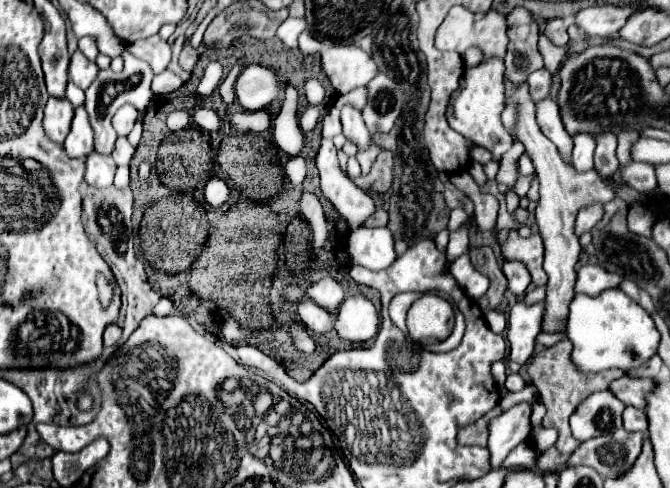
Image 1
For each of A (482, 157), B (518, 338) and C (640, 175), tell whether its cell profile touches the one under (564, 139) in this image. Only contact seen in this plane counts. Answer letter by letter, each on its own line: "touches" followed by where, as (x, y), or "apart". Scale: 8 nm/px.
A: apart
B: apart
C: apart

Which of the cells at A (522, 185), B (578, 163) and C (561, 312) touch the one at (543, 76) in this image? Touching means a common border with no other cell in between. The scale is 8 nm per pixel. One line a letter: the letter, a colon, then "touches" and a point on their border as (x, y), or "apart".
A: apart
B: apart
C: touches (530, 94)

